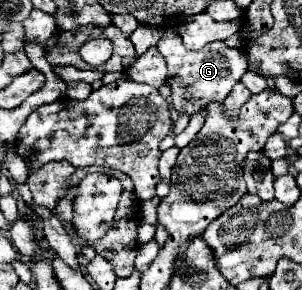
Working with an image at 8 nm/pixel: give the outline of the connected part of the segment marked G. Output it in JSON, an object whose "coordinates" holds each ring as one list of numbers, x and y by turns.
{"coordinates":[[166,30,156,46,168,62,168,84,172,88,172,106,176,108,176,112,194,114,208,102,222,102,246,72,244,54,236,48,228,48,224,42,214,42,204,46,202,50,192,52,184,48,180,34]]}

